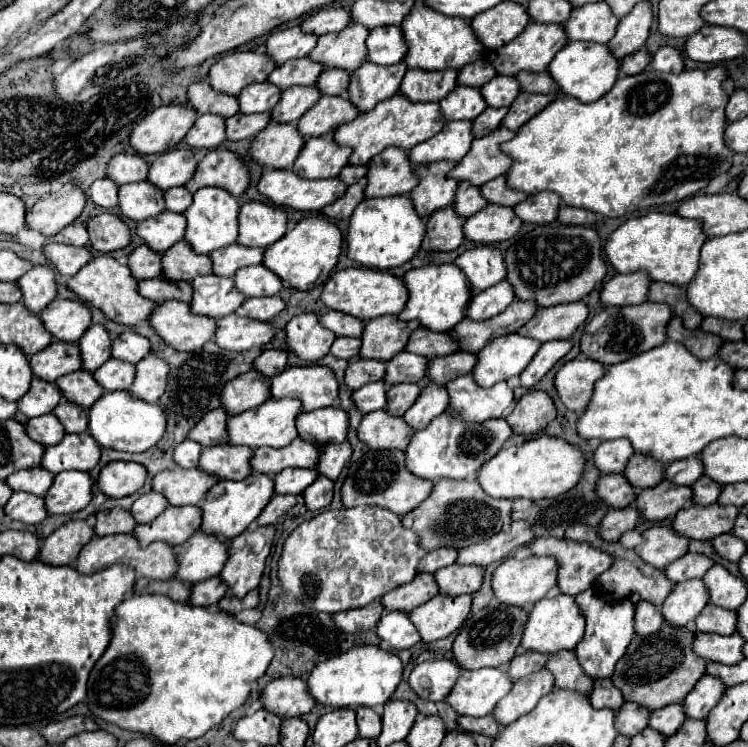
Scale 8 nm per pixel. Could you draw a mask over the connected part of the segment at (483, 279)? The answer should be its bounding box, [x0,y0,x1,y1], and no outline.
[456,245,506,291]

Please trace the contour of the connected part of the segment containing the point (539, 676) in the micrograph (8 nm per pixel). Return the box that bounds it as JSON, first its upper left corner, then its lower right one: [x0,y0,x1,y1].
[494,671,554,725]

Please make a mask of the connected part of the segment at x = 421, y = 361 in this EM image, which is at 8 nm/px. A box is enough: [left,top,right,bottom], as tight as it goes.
[386,351,430,383]

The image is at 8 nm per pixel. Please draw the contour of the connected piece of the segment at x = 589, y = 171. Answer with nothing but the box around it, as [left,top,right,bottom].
[502,65,732,217]

